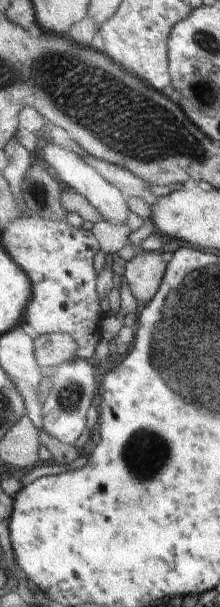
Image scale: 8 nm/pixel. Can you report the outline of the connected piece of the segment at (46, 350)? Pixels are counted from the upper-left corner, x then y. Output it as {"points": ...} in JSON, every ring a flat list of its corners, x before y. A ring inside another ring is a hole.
{"points":[[68,333,43,335,36,340,36,359,45,370,48,367,58,368,62,363,78,357,78,341]]}

